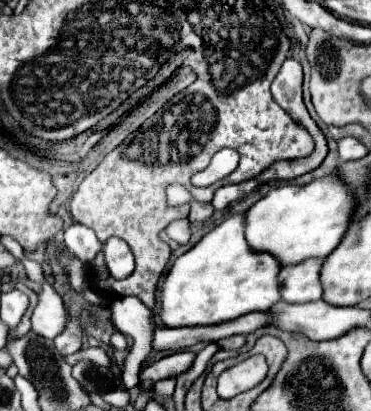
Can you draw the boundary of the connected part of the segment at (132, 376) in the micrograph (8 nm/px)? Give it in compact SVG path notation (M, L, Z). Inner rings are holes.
M133 296L115 298L109 308L111 308L111 320L115 328L121 334L127 334L133 338L133 346L127 354L125 370L121 378L125 388L135 388L141 382L139 380L141 362L151 352L151 344L153 344L153 330L155 330L153 312Z

